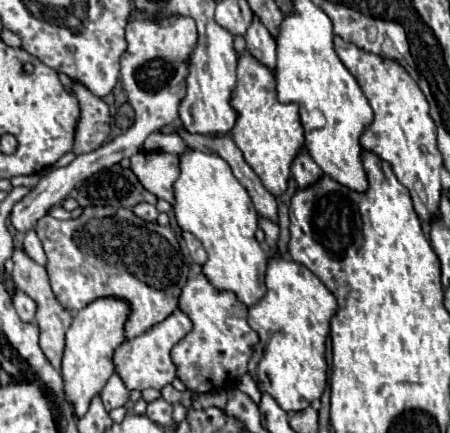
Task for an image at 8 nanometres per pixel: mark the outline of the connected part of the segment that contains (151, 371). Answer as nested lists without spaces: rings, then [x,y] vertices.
[[[176,309],[168,319],[164,319],[162,323],[158,323],[156,327],[152,327],[150,331],[146,331],[144,335],[140,337],[134,337],[134,339],[126,339],[118,349],[116,349],[116,355],[114,355],[114,363],[116,363],[116,373],[120,373],[120,377],[124,379],[126,387],[128,389],[138,389],[138,391],[144,391],[148,387],[154,387],[154,389],[162,389],[164,385],[172,383],[176,379],[176,365],[170,357],[170,351],[172,347],[190,333],[192,329],[192,321],[190,317]]]

